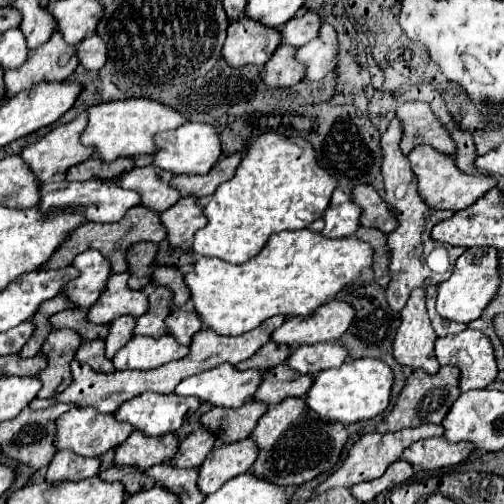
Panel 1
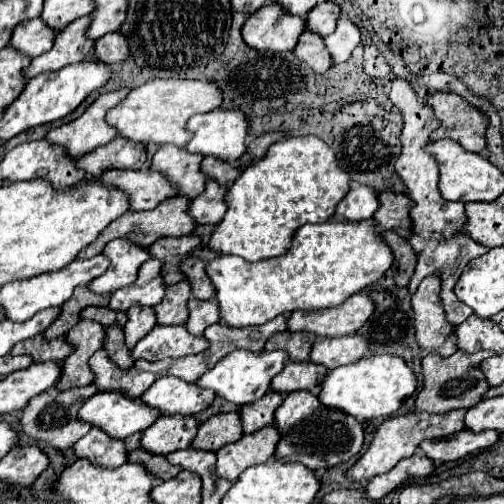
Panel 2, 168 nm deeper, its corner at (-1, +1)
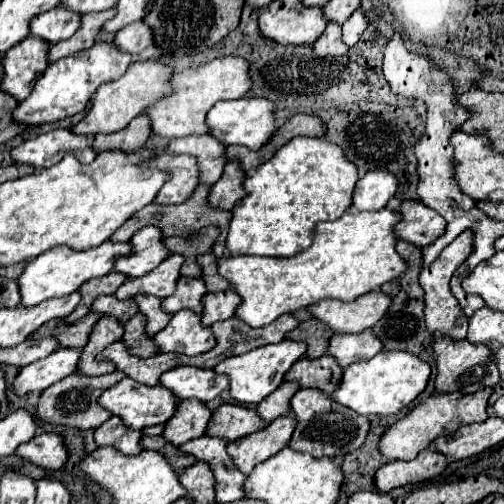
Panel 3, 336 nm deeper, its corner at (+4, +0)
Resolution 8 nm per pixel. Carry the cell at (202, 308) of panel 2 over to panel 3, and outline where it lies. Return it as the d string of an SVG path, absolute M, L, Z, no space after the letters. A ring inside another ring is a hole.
M218 291L218 293L208 293L204 297L204 313L202 313L202 323L212 325L216 321L224 321L236 313L236 307L242 303L240 295L236 291Z

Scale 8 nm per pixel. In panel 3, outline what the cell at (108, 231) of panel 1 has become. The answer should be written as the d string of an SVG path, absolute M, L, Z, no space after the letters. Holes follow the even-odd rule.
M200 185L200 187L194 191L194 195L192 195L188 201L180 203L180 205L158 205L158 203L150 203L148 207L140 209L132 219L128 219L128 221L112 235L112 239L116 239L116 241L128 241L128 239L132 239L132 235L136 235L136 233L138 233L142 227L146 227L146 225L156 225L156 227L160 227L160 229L164 231L164 237L172 237L172 235L188 237L188 235L200 231L200 229L206 227L206 225L226 227L226 225L230 223L230 219L232 219L232 211L222 211L222 209L212 207L212 205L208 203L208 193L210 193L210 185Z

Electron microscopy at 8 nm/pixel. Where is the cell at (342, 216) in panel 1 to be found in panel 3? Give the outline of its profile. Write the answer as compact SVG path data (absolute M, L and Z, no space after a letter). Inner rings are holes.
M368 171L354 191L354 211L380 211L396 195L398 179L390 171Z

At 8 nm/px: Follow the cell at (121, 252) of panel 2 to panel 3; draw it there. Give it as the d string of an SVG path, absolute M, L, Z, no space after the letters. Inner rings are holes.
M148 225L140 229L130 243L134 245L132 255L126 255L124 259L116 261L114 271L126 273L128 277L142 277L150 273L154 267L158 267L168 255L168 247L164 245L162 229L156 225Z

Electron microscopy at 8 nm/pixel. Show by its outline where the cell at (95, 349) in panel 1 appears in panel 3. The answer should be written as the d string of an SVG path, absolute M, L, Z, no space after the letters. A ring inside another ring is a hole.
M142 313L134 315L124 323L124 337L122 341L128 345L132 355L140 355L142 359L148 359L158 353L158 347L154 345L154 339L146 333L146 317Z

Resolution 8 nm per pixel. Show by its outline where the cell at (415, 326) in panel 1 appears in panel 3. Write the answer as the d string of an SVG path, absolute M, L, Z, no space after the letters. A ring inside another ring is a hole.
M464 231L460 237L456 237L448 247L444 247L444 251L438 255L438 259L430 265L426 265L422 269L422 275L420 275L420 285L424 289L424 303L426 303L426 323L428 323L428 329L432 329L432 333L440 335L450 335L454 339L464 339L466 337L466 331L468 331L468 317L464 315L464 311L460 309L458 305L458 299L454 297L454 293L450 291L450 279L452 275L456 273L456 269L470 257L472 253L472 231Z

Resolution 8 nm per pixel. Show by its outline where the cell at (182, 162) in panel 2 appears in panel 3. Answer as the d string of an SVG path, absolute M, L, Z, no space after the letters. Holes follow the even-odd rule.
M188 135L182 139L174 139L168 145L168 151L172 155L188 153L198 157L200 163L200 181L202 183L216 183L224 171L226 159L226 145L220 143L212 135Z

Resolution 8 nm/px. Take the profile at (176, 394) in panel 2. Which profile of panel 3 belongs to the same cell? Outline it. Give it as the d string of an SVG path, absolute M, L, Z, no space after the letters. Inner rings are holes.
M178 365L160 377L160 385L170 389L178 399L198 399L206 403L228 389L228 377L218 375L214 369Z

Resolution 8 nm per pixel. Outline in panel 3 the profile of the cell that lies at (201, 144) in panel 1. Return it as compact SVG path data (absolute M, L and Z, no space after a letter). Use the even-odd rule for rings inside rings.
M242 97L242 99L218 101L210 109L206 123L212 129L210 135L216 135L216 139L220 139L222 143L246 145L258 151L264 143L270 141L270 137L276 131L276 107L274 107L274 101L268 101L264 97Z

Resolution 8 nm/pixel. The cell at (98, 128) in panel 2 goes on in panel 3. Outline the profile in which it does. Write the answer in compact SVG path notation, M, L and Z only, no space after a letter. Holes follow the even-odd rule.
M146 59L146 61L134 61L126 73L114 81L102 83L98 87L98 93L92 101L92 107L88 115L76 123L72 129L76 133L84 135L98 135L98 133L114 133L124 129L134 117L138 117L146 107L154 105L164 95L174 93L174 87L170 85L170 79L174 77L174 69L160 59Z

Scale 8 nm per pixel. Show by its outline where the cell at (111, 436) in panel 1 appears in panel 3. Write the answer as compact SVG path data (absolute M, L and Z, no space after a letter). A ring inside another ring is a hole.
M124 377L120 383L116 383L114 387L110 387L108 391L104 391L104 395L100 397L100 405L108 411L112 411L112 415L120 415L124 419L124 423L128 423L128 427L132 429L144 429L150 425L158 425L158 423L166 423L176 407L178 407L178 399L176 395L172 395L172 391L164 389L162 385L142 385L138 381L132 381L130 377Z

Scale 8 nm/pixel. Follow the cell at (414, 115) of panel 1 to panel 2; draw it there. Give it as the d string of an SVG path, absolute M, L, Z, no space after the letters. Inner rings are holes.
M435 92L427 96L425 104L435 112L439 120L439 128L431 132L429 142L447 138L455 140L469 152L483 152L487 118L471 108L461 96Z

